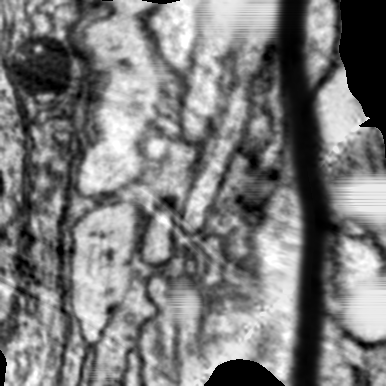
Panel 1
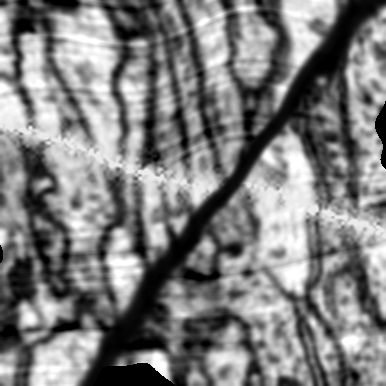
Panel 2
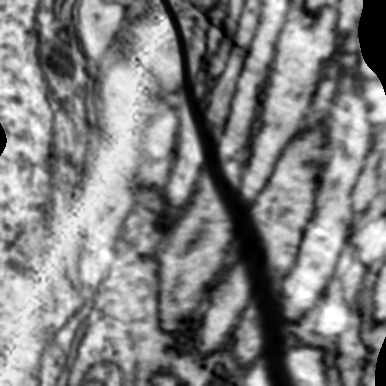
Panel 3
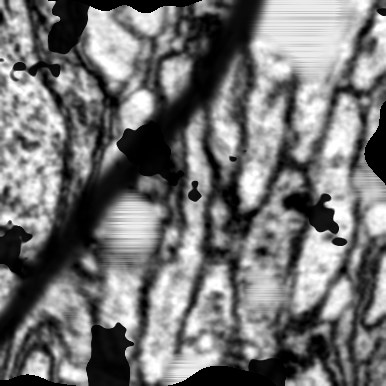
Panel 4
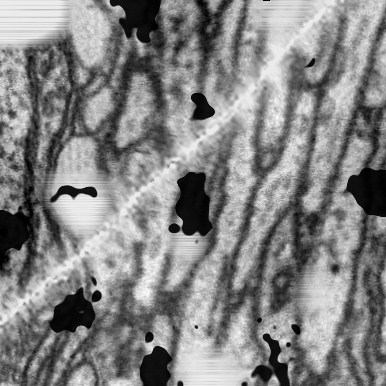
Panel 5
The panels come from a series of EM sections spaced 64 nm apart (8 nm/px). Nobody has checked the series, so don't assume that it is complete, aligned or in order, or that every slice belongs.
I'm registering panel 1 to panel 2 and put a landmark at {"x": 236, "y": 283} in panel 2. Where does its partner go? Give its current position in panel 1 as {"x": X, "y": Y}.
{"x": 151, "y": 307}

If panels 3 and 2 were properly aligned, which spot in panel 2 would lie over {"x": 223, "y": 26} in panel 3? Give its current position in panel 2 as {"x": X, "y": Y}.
{"x": 184, "y": 47}

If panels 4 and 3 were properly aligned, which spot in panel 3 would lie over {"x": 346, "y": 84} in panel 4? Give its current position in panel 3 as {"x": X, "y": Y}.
{"x": 347, "y": 100}

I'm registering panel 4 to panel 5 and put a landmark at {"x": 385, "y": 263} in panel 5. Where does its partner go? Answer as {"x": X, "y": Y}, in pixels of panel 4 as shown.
{"x": 376, "y": 256}

